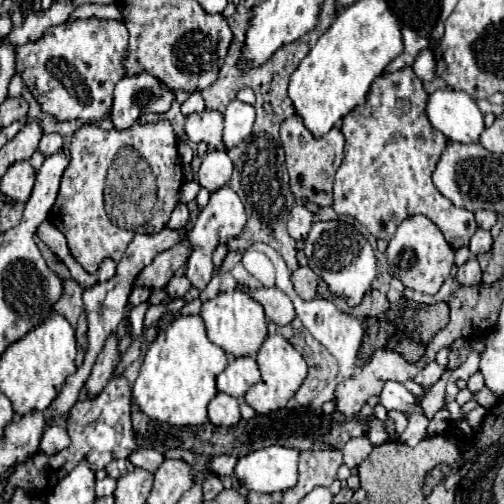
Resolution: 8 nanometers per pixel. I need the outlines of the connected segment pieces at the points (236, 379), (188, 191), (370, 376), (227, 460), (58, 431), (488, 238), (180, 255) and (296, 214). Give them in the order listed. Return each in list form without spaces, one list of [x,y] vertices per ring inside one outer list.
[[[246,356],[246,358],[232,358],[226,370],[216,376],[216,386],[224,394],[242,398],[246,390],[258,380],[260,380],[260,372],[256,360],[252,356]]]
[[[192,180],[192,182],[186,182],[186,184],[182,186],[182,192],[180,192],[180,202],[188,204],[190,200],[196,198],[198,190],[200,190],[200,184],[198,184],[198,182],[194,182],[194,180]]]
[[[376,350],[356,378],[348,378],[336,386],[336,410],[346,414],[346,418],[354,418],[370,396],[380,394],[384,382],[408,382],[416,374],[418,364],[408,364],[400,354],[392,350]]]
[[[216,456],[212,462],[210,462],[210,470],[214,470],[216,474],[220,476],[232,476],[232,468],[236,464],[236,458],[234,456]]]
[[[50,424],[46,430],[44,430],[44,438],[42,438],[42,444],[40,444],[40,452],[44,454],[56,454],[64,448],[70,446],[70,438],[66,434],[66,428],[64,424],[58,426],[58,424]]]
[[[478,228],[476,230],[476,234],[472,236],[472,240],[470,240],[470,252],[474,254],[474,256],[478,256],[478,254],[486,254],[486,252],[490,252],[492,250],[492,234],[488,232],[488,230],[482,230],[482,228]]]
[[[180,242],[164,252],[160,252],[150,266],[146,266],[136,278],[136,286],[144,284],[148,288],[164,288],[166,282],[174,276],[174,272],[186,264],[186,258],[192,254],[192,246],[188,242]]]
[[[294,204],[292,206],[292,212],[290,212],[290,218],[288,218],[288,232],[294,240],[304,240],[310,232],[310,226],[312,226],[312,212],[302,204]]]

